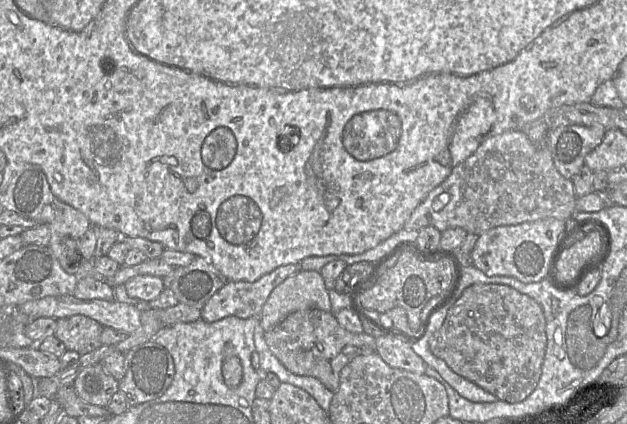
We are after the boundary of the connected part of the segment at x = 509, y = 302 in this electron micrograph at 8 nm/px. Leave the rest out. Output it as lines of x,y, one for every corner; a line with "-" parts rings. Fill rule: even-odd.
476,283
465,288
448,309
441,327
429,339
432,354
445,361
453,372
509,403
521,402
535,390
546,345
546,320
541,305
508,285
491,283

